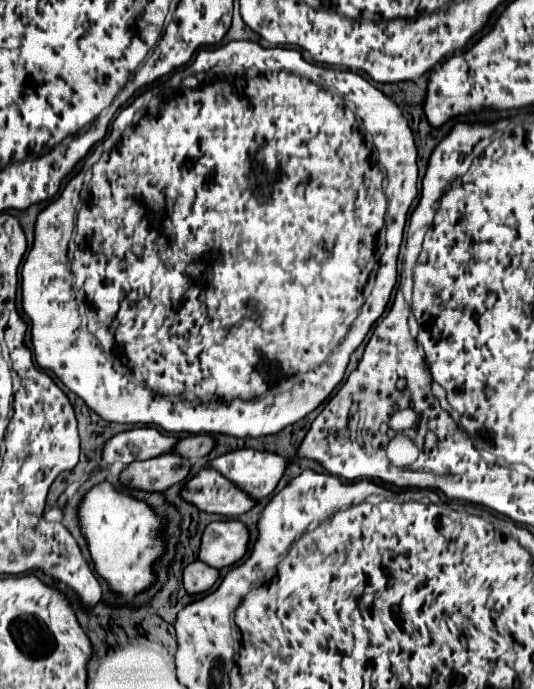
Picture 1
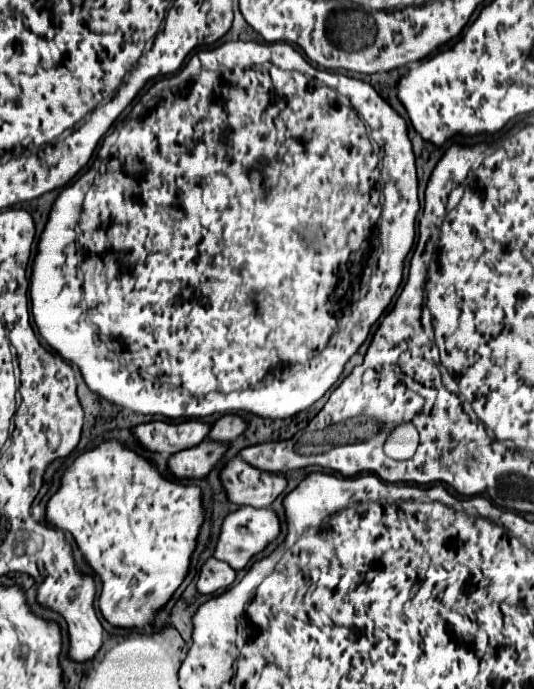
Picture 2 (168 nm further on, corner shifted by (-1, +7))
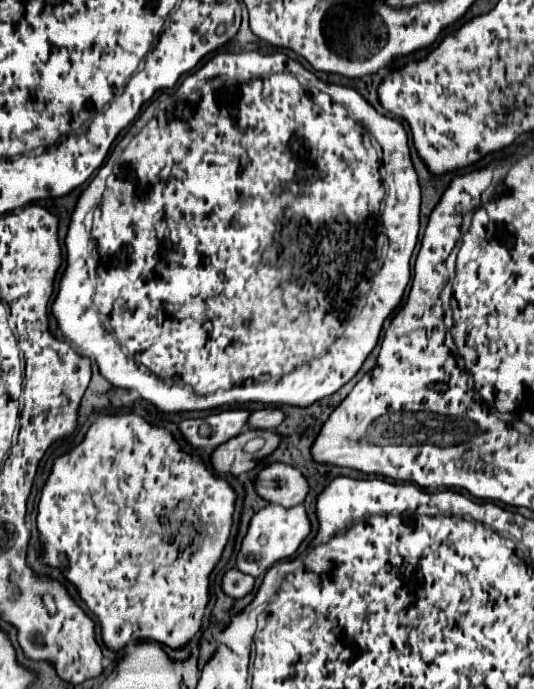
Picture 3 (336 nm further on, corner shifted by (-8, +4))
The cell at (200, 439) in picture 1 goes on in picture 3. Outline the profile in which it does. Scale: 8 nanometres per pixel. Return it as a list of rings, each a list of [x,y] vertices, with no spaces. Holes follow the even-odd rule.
[[[263,408],[251,414],[249,418],[249,428],[265,428],[265,430],[275,430],[281,426],[285,420],[285,412],[281,408]]]

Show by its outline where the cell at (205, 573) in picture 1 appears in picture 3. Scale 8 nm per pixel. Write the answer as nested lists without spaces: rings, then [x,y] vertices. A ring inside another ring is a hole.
[[[229,570],[223,576],[223,592],[227,596],[245,598],[253,590],[253,586],[255,586],[255,578],[249,574],[243,574],[239,570]]]

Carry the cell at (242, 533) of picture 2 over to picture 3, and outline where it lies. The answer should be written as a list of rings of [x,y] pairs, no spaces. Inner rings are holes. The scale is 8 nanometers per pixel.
[[[269,504],[253,516],[253,520],[249,524],[249,532],[243,538],[241,552],[237,556],[237,568],[241,572],[257,578],[257,576],[265,574],[273,564],[293,558],[293,554],[297,552],[301,542],[309,536],[309,532],[311,532],[311,522],[305,512],[305,506],[283,508],[277,504]]]

